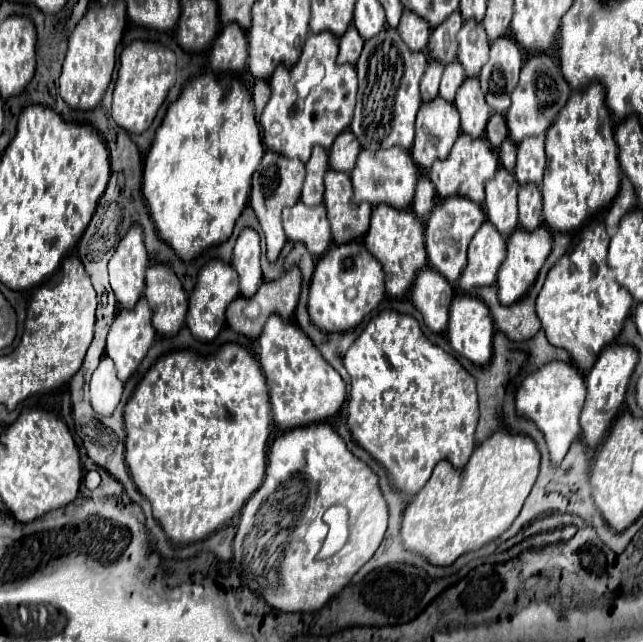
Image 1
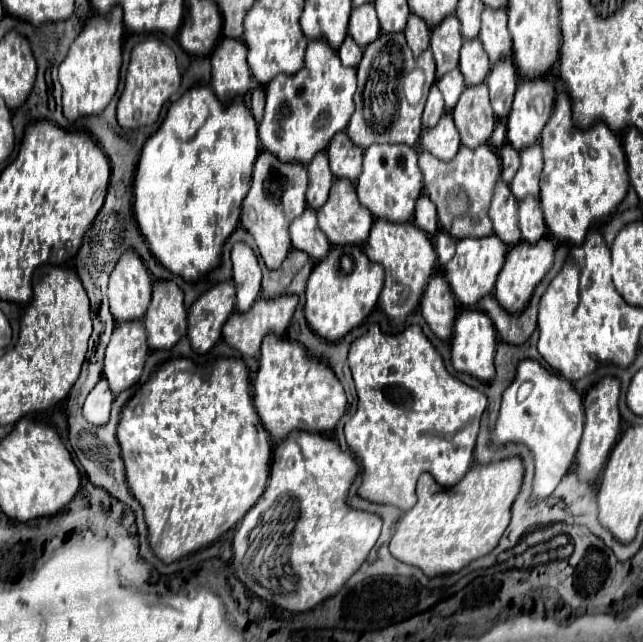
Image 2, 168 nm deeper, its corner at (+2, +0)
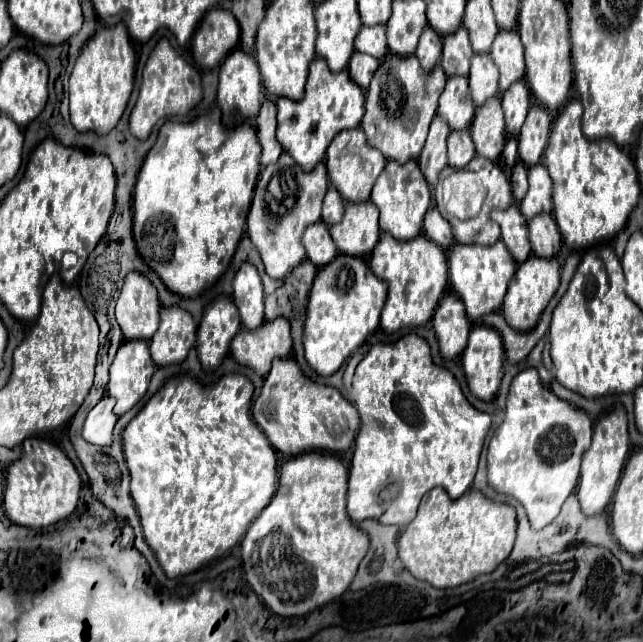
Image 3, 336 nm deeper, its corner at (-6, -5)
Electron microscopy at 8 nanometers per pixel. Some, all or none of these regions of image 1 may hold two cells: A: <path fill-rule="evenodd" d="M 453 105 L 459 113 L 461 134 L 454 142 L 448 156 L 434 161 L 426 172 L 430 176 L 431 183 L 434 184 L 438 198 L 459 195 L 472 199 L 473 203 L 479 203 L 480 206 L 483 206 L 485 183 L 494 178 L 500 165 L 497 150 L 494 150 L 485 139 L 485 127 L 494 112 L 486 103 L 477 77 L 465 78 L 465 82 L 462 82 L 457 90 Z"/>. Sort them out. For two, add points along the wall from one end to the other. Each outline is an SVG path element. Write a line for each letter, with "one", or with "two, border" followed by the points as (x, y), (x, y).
A: two, border (461, 133), (464, 132), (472, 138), (484, 136)

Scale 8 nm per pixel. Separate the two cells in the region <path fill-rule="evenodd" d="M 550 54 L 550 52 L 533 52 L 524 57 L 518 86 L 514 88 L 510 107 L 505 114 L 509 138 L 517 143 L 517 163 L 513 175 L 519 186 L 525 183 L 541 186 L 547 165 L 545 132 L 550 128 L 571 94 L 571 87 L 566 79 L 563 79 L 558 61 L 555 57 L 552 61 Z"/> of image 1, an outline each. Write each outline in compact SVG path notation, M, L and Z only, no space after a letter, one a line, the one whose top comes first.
M533 52L524 57L518 86L514 88L510 107L505 114L509 138L514 143L520 143L526 137L545 134L570 98L571 87L566 79L563 79L558 61L555 57L552 61L550 54L550 52Z
M545 134L526 137L517 143L517 163L513 175L519 186L535 183L540 187L546 165Z

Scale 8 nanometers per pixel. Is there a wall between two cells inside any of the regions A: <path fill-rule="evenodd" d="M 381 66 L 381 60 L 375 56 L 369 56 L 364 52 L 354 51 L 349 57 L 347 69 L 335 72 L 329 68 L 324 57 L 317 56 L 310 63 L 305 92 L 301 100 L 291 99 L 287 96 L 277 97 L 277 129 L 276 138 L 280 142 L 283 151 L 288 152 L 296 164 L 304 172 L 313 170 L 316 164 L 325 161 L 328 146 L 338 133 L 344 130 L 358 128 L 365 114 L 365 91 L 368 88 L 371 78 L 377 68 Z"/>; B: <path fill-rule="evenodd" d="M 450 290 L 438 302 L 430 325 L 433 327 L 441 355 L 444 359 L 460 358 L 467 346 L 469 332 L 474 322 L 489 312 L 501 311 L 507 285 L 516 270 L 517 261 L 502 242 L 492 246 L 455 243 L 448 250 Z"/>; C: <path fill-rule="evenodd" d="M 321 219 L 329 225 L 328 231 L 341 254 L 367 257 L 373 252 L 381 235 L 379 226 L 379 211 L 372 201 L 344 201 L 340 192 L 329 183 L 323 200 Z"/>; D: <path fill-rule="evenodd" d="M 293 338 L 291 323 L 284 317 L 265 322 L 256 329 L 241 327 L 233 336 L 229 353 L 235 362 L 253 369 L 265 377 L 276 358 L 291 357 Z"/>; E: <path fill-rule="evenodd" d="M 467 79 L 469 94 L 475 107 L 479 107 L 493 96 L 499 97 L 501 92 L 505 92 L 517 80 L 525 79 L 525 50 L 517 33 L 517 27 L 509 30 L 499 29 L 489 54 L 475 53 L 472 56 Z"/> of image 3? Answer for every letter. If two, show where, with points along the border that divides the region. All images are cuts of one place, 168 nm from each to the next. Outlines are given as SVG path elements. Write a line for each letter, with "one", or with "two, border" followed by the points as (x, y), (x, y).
A: two, border (346, 69), (355, 82), (365, 90)
B: two, border (451, 291), (459, 298), (463, 304), (466, 316), (473, 322)
C: two, border (344, 201), (343, 213), (340, 219), (329, 225)
D: one
E: two, border (489, 54), (498, 72), (498, 88), (501, 91)

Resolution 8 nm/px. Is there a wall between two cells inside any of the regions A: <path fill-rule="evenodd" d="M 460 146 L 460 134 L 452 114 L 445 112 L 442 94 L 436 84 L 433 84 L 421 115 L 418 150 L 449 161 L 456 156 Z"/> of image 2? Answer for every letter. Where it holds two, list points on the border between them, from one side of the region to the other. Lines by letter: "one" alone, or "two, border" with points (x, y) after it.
A: two, border (445, 112), (433, 126), (429, 129), (421, 130)

